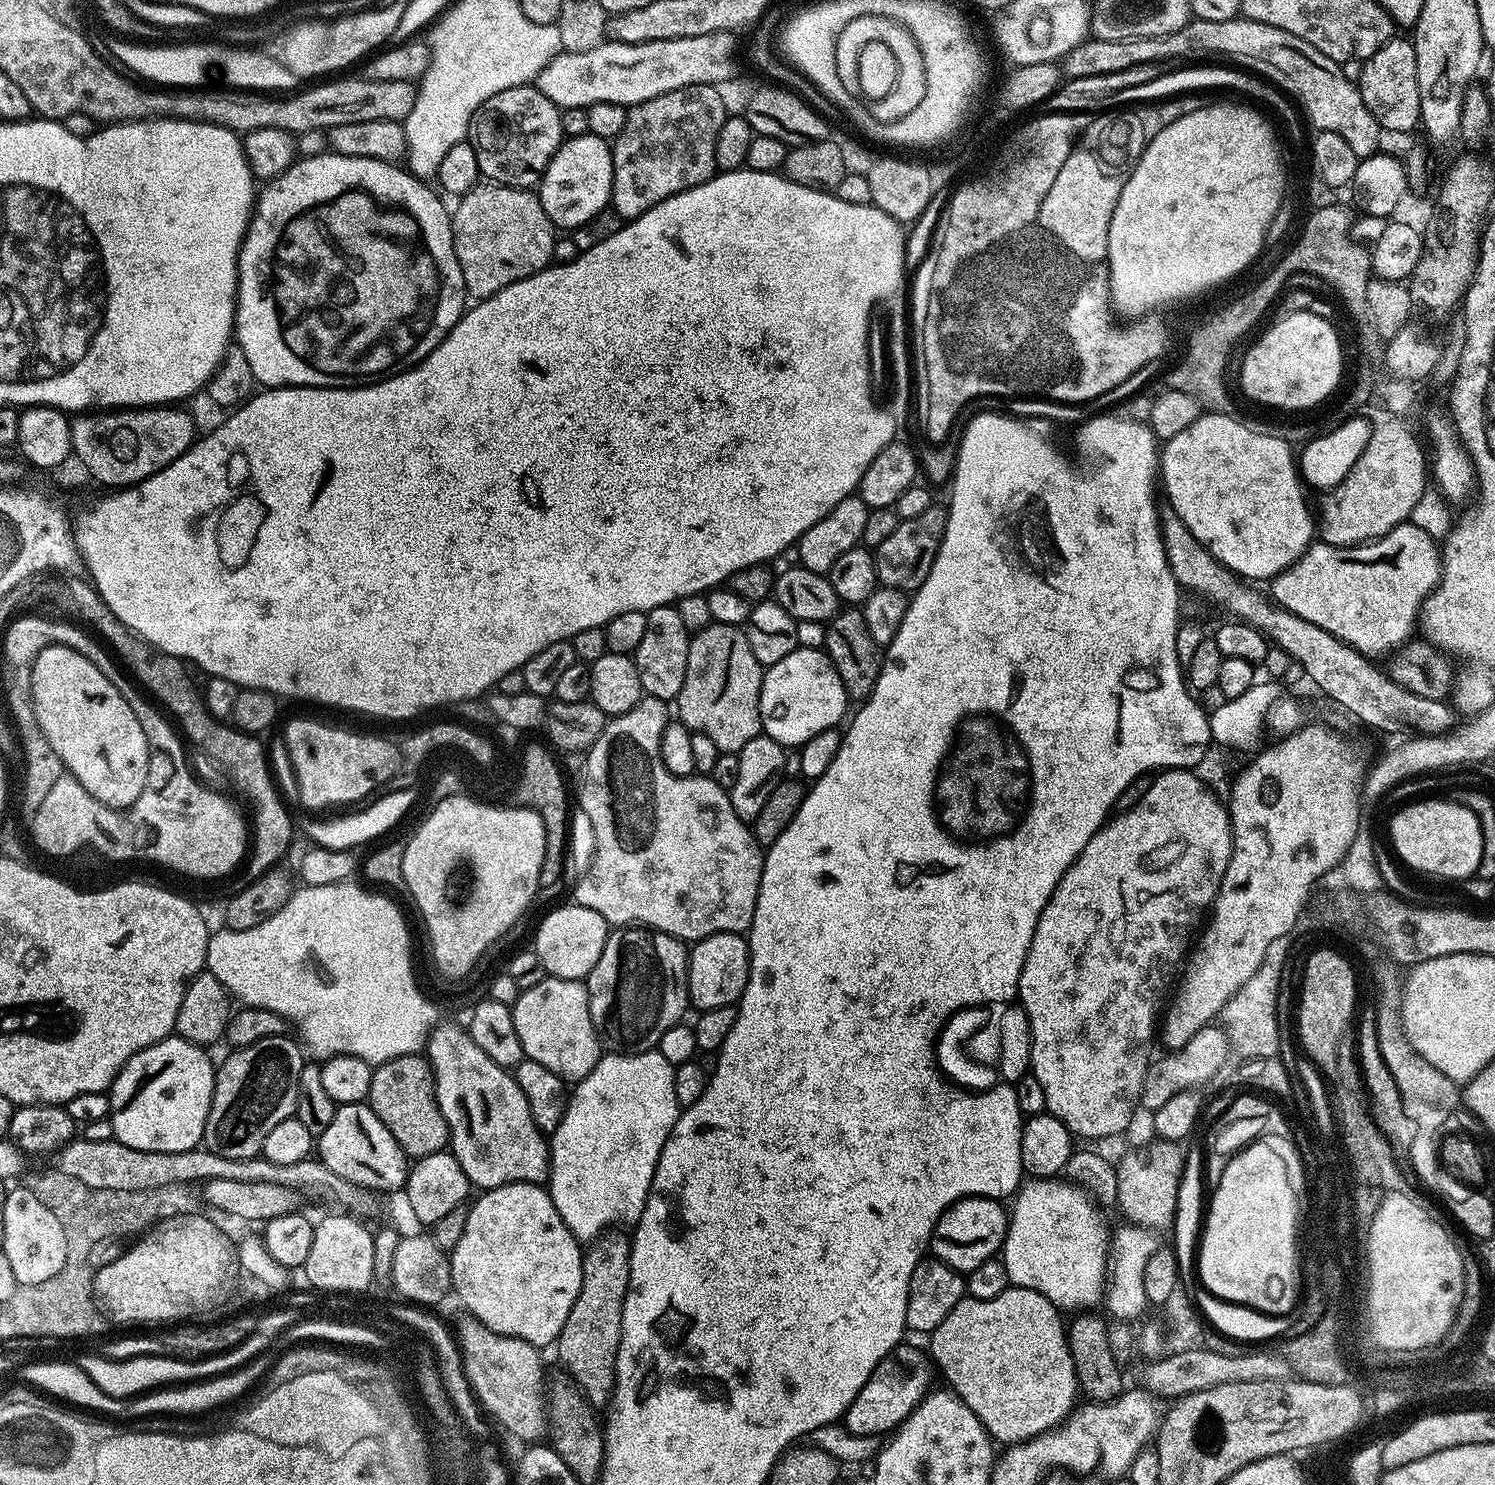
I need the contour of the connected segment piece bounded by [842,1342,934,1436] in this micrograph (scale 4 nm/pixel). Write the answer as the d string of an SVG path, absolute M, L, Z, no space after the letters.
M908 1343L897 1344L890 1355L878 1362L874 1374L866 1378L866 1386L858 1390L854 1402L850 1402L850 1406L844 1412L842 1423L856 1435L877 1436L899 1429L933 1387L934 1365L929 1353Z

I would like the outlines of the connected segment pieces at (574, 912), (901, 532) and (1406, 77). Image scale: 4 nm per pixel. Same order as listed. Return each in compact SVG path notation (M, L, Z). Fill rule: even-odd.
M575 902L564 904L544 916L536 932L534 950L542 958L542 966L548 976L563 980L584 980L594 970L594 962L602 958L602 946L606 946L610 925L598 910L590 910Z
M939 506L922 510L918 518L901 520L898 530L894 530L894 534L874 550L877 581L885 588L898 588L905 594L920 588L930 574L930 566L934 566L947 521L947 511Z
M1393 38L1373 54L1369 60L1363 61L1358 76L1358 87L1362 94L1362 102L1366 102L1366 110L1374 114L1381 129L1388 132L1408 132L1420 124L1420 95L1418 94L1418 62L1414 54L1411 39Z

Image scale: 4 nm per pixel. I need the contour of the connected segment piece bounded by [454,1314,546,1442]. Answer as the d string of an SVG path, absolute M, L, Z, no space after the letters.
M464 1314L456 1326L454 1324L454 1335L469 1385L479 1388L480 1395L476 1400L484 1397L480 1406L488 1404L483 1411L486 1413L492 1408L492 1412L500 1415L509 1428L514 1428L534 1442L539 1441L546 1432L546 1402L542 1388L540 1392L544 1374L544 1368L540 1365L541 1349L522 1338L498 1334L471 1314Z

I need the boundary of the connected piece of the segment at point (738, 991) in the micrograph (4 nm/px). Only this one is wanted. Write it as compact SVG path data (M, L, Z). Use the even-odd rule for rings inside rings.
M719 932L695 941L688 954L688 999L693 1009L705 1012L733 1006L746 990L750 954L748 941L738 932Z

